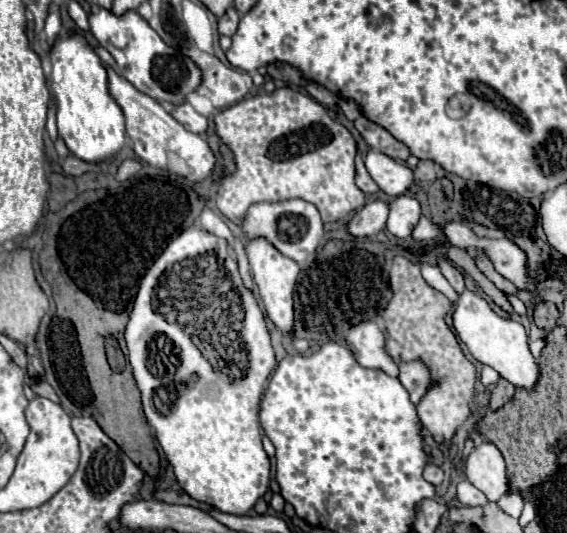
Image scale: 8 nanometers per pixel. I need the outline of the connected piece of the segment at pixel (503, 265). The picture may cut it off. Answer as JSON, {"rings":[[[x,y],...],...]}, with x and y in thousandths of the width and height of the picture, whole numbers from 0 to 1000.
{"rings":[[[847,450],[843,458],[857,480],[868,488],[875,510],[882,510],[892,525],[899,525],[914,544],[942,548],[945,533],[931,514],[931,484],[928,473],[899,450]]]}

